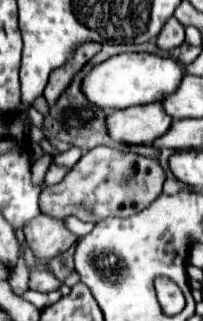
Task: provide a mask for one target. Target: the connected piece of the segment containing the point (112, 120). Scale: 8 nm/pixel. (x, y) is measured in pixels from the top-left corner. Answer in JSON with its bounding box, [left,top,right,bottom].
[105,102,173,146]

